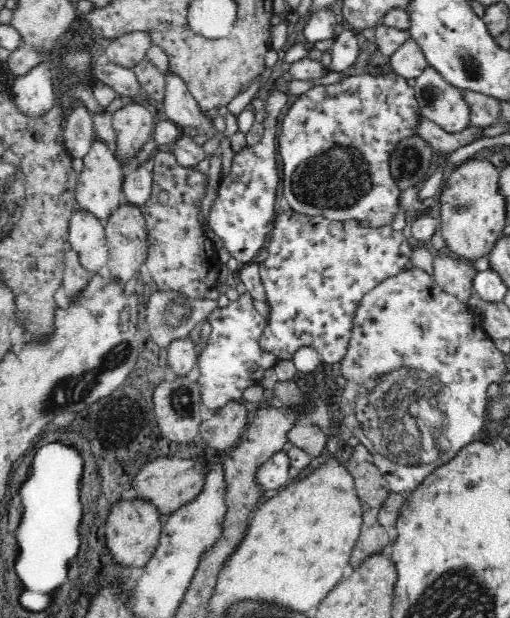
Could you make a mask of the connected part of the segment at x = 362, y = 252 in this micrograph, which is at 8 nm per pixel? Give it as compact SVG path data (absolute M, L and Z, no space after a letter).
M292 208L278 213L273 226L266 244L269 256L265 262L258 263L270 305L268 325L260 337L261 348L280 360L290 360L300 348L308 346L320 354L321 362L340 362L350 345L358 304L366 292L406 268L413 247L403 231L396 231L391 225L366 227L355 220L332 221L323 216L308 216Z

